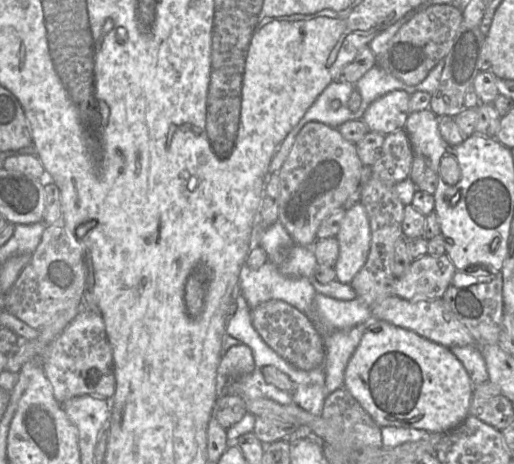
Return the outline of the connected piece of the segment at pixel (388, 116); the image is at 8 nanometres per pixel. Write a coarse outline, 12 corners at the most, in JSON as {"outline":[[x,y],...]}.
{"outline":[[393,90],[373,101],[362,120],[369,131],[404,129],[410,95]]}

